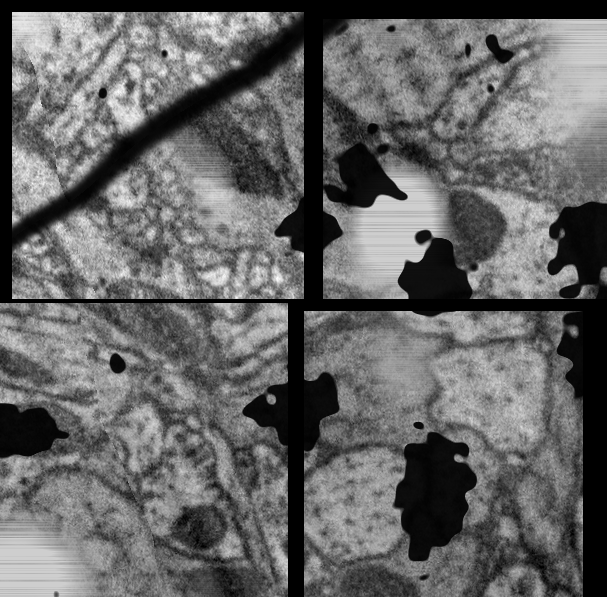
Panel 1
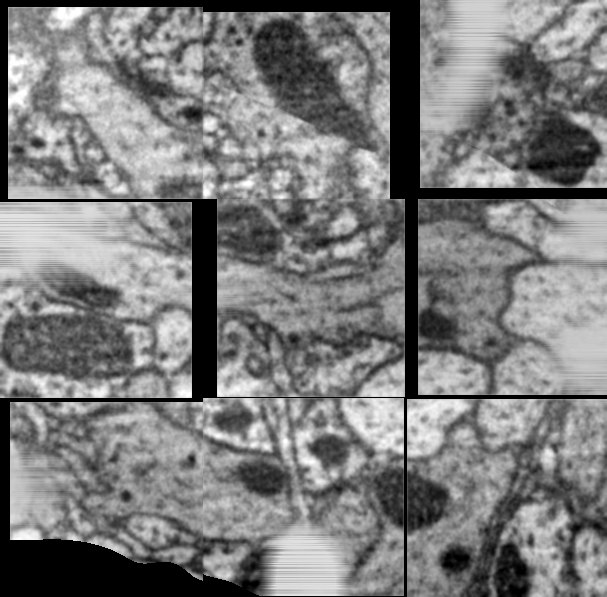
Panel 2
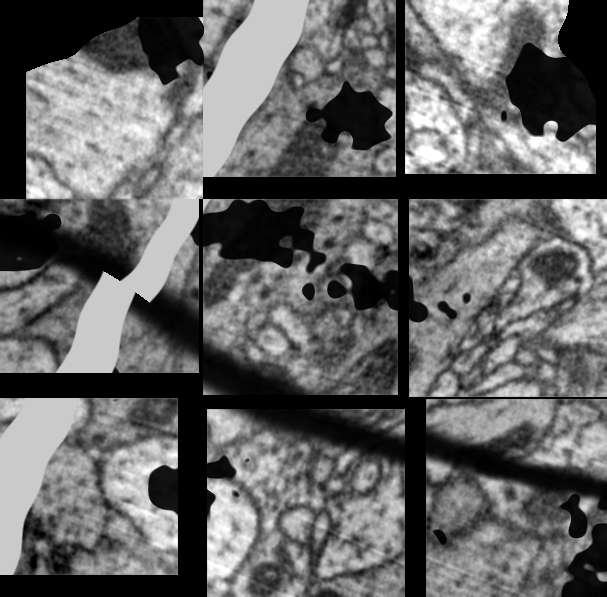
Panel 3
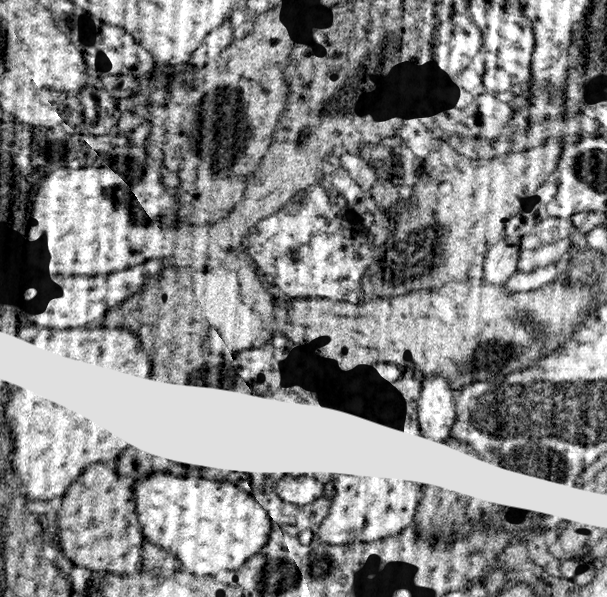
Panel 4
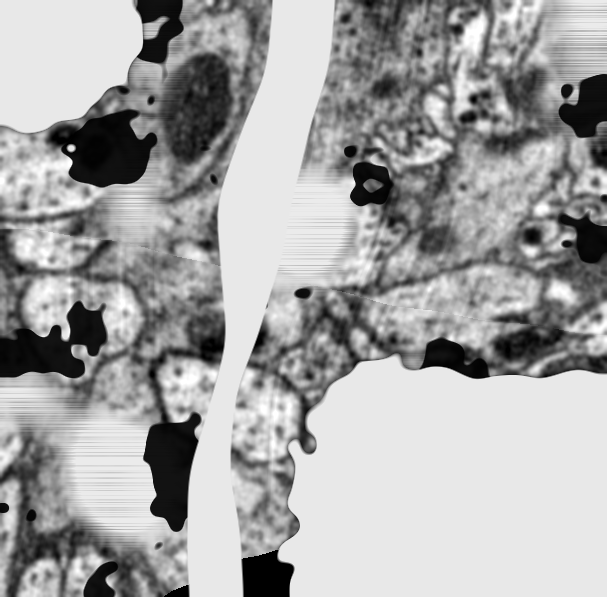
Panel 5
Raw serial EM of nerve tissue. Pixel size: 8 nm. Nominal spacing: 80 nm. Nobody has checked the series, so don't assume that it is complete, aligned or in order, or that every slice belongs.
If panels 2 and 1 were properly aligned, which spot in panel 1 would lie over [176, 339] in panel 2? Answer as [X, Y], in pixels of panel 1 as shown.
[145, 449]

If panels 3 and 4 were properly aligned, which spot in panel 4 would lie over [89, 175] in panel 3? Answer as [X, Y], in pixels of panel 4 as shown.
[173, 43]

